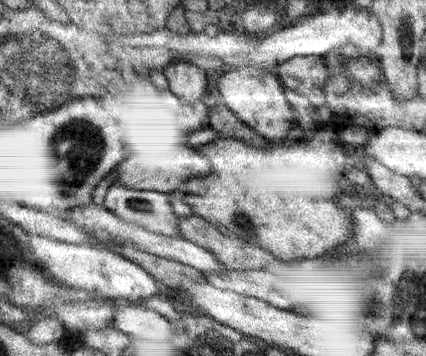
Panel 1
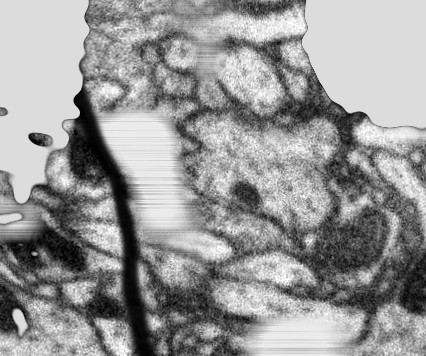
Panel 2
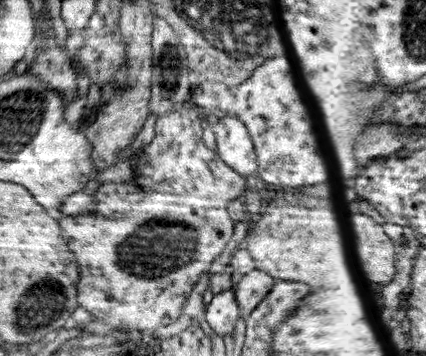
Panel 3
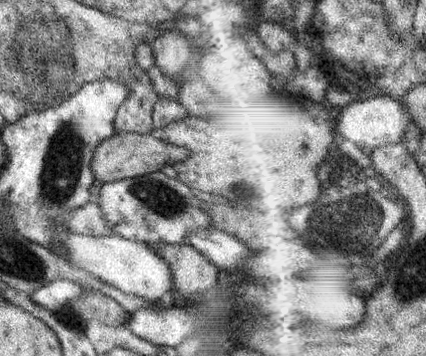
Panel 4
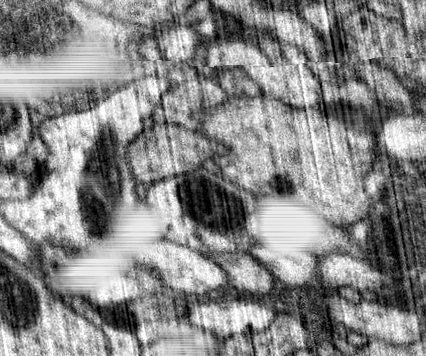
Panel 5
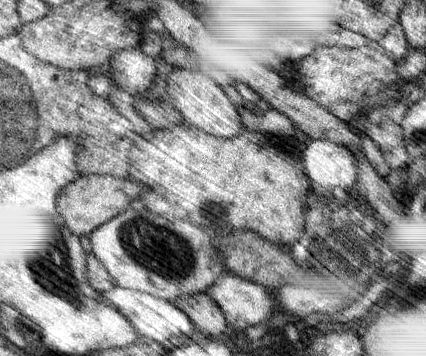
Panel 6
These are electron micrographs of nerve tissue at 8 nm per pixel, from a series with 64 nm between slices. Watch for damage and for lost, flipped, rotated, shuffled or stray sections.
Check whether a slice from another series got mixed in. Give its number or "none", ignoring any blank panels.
3

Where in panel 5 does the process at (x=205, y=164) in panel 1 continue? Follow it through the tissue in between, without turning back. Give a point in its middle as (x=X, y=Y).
(x=167, y=152)

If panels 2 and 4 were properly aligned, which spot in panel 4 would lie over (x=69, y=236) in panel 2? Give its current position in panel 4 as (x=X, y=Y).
(x=33, y=243)

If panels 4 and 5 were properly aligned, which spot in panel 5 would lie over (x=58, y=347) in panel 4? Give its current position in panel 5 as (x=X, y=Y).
(x=104, y=346)

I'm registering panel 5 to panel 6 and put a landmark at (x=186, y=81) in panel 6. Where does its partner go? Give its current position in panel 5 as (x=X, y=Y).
(x=226, y=50)

